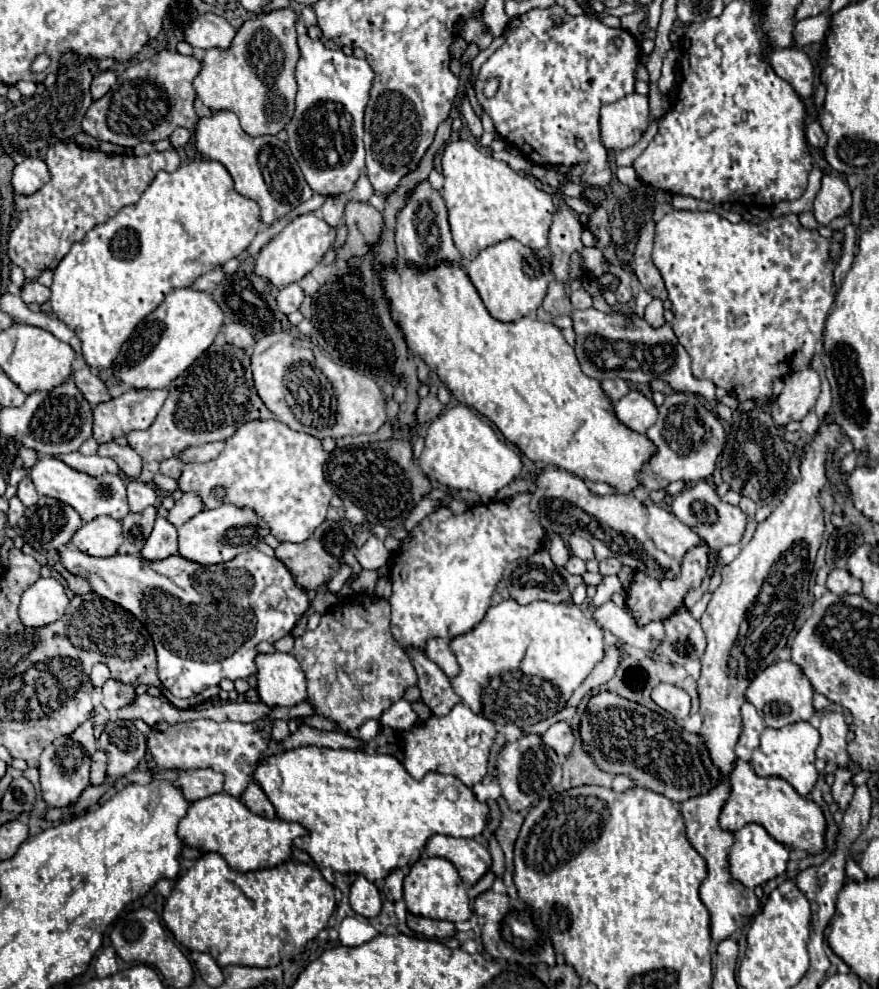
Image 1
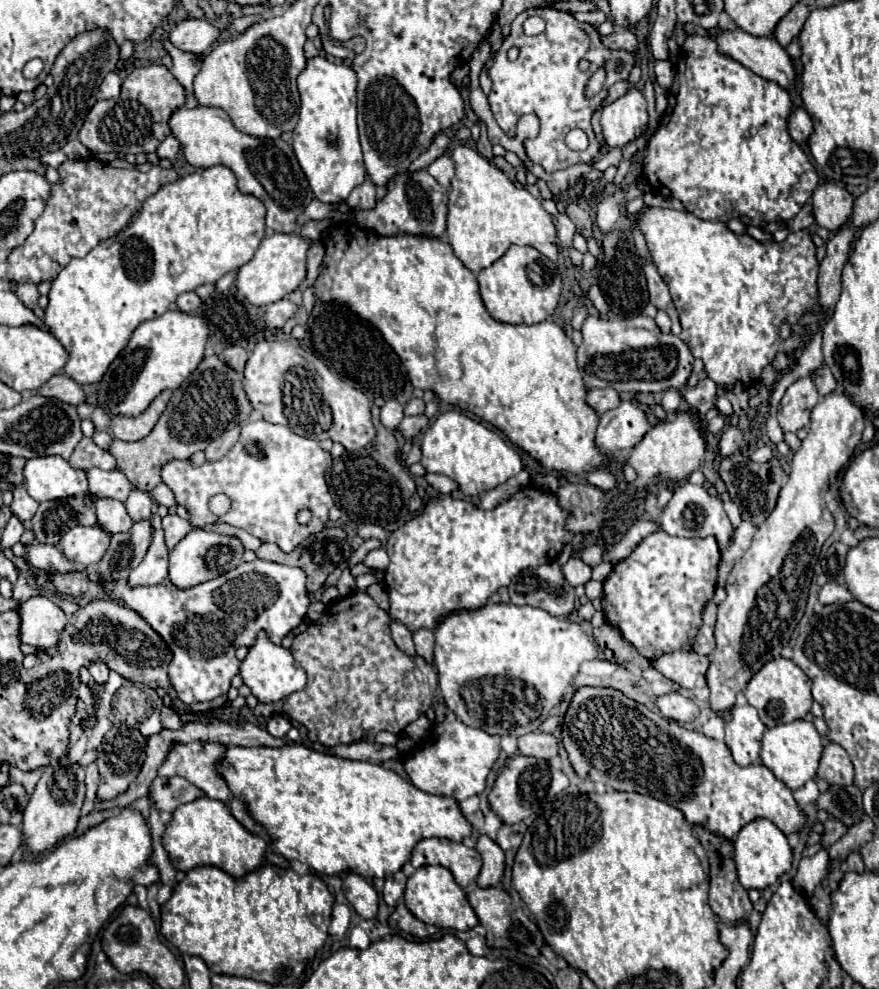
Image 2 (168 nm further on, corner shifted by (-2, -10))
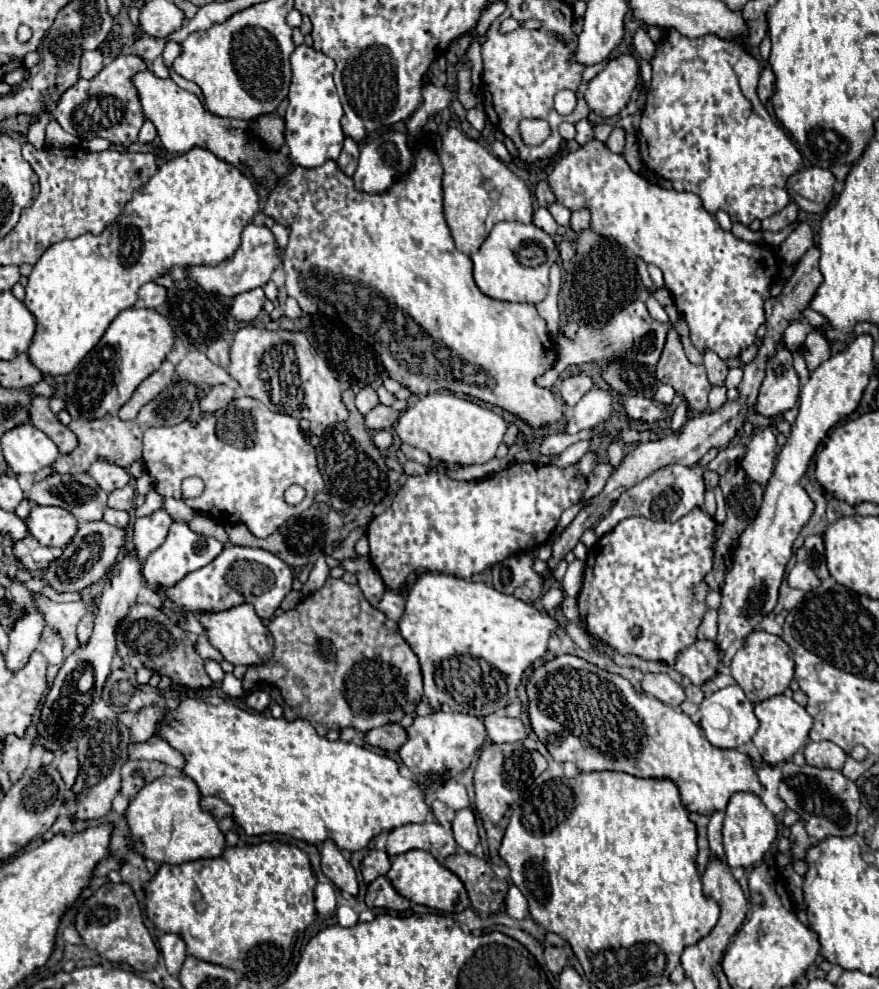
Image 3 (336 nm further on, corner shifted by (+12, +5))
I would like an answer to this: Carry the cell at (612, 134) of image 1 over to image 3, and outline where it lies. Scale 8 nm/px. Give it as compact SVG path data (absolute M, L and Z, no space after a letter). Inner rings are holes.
M631 53L619 55L607 63L587 85L585 101L591 111L611 117L617 115L629 101L639 83L639 63Z

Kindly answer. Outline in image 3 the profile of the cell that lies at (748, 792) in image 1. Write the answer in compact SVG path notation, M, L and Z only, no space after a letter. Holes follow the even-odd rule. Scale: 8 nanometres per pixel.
M559 655L543 665L535 667L527 683L529 707L527 715L535 735L545 743L547 751L555 761L571 761L581 771L623 771L635 777L669 777L677 783L681 791L681 801L689 811L701 815L713 815L715 811L725 809L729 797L737 791L761 793L757 771L749 755L739 753L737 749L719 749L713 747L705 731L695 725L689 715L677 711L655 697L637 693L633 685L615 673L603 671L597 665L575 657Z

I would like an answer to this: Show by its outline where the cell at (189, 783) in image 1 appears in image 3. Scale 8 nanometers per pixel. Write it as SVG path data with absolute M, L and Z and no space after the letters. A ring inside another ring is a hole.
M127 761L121 767L121 795L133 797L137 789L165 775L165 769L167 765L161 761Z

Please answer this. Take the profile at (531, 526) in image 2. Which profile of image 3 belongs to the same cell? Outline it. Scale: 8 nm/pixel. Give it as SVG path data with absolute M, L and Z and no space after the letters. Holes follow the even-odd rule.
M513 463L497 473L491 473L479 481L455 481L443 473L427 473L421 477L409 477L397 491L389 509L371 519L367 527L367 539L371 547L371 563L379 571L387 589L395 593L405 583L411 571L439 571L453 573L457 577L471 577L483 569L511 557L515 553L541 547L557 527L557 521L565 509L583 499L587 479L579 475L579 465L557 467L539 463Z

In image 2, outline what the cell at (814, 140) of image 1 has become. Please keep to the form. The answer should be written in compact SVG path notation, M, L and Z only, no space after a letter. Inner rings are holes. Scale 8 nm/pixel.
M801 108L793 110L791 120L789 120L789 134L797 144L807 146L809 136L813 134L813 122L811 122L811 116L805 110L801 110Z

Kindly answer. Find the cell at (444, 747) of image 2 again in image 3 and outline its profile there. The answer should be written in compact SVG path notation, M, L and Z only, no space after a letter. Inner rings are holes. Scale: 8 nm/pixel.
M437 711L427 717L415 717L413 725L407 727L409 741L399 749L401 761L415 773L443 773L451 771L451 775L457 775L459 771L467 769L471 763L471 757L485 741L485 725L481 719L463 715L463 713L445 713Z

